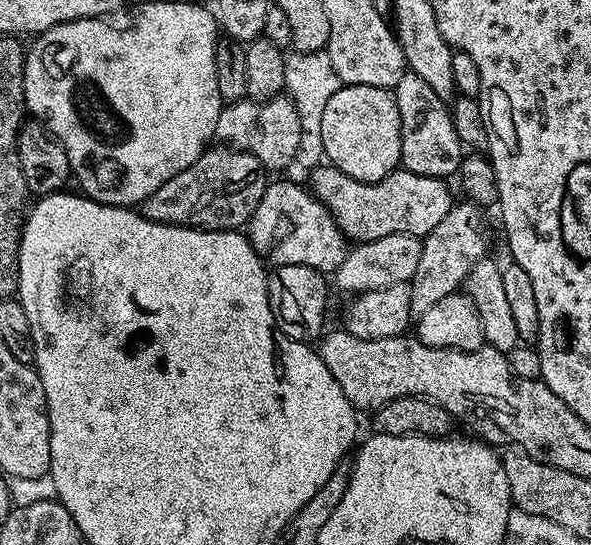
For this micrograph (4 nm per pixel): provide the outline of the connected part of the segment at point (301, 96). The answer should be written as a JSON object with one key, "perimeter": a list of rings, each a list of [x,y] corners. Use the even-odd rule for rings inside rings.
{"perimeter":[[[313,51],[308,54],[293,52],[287,56],[285,63],[285,92],[293,101],[297,117],[300,118],[301,127],[300,148],[296,149],[294,163],[296,167],[304,168],[304,171],[314,170],[325,158],[320,132],[321,118],[324,117],[325,106],[328,105],[329,98],[341,86],[338,74],[332,67],[331,57],[326,51]]]}

